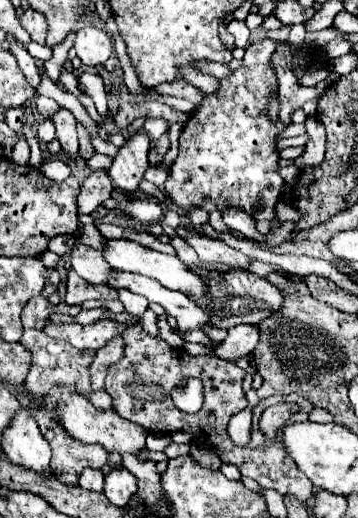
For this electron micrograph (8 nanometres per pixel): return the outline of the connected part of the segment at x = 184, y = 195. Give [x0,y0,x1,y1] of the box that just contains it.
[165,39,285,221]

